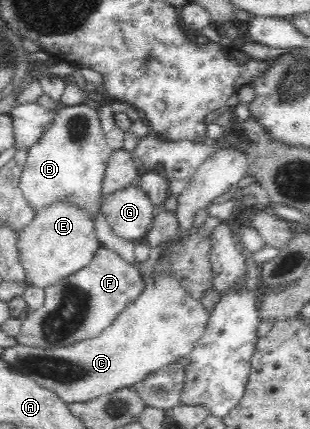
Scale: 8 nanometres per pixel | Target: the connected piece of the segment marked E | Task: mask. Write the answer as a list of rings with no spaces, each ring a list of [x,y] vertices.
[[[57,202],[38,211],[31,223],[18,233],[19,257],[26,273],[26,281],[29,285],[44,290],[87,267],[100,246],[93,222],[89,220],[89,214],[67,202]]]

